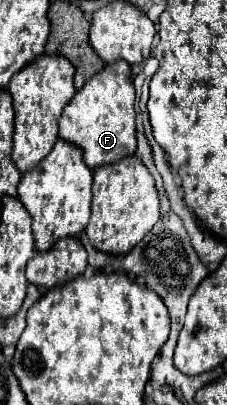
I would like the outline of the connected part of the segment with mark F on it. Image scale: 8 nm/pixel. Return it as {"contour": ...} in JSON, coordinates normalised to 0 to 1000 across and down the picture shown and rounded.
{"contour":[[[529,148],[467,158],[432,183],[414,183],[282,262],[256,296],[264,341],[335,351],[370,370],[370,395],[388,415],[476,410],[546,385],[599,375],[599,277],[590,277],[590,212],[573,158]]]}

